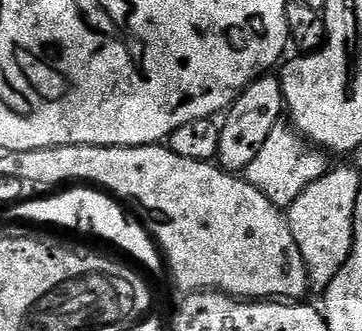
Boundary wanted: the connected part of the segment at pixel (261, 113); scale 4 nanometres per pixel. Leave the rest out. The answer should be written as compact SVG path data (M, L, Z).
M265 74L253 80L252 85L227 109L220 124L220 141L216 155L219 167L233 174L244 173L250 162L254 162L258 150L262 150L266 138L270 138L270 130L274 130L274 126L281 123L285 112L284 91L279 75Z

